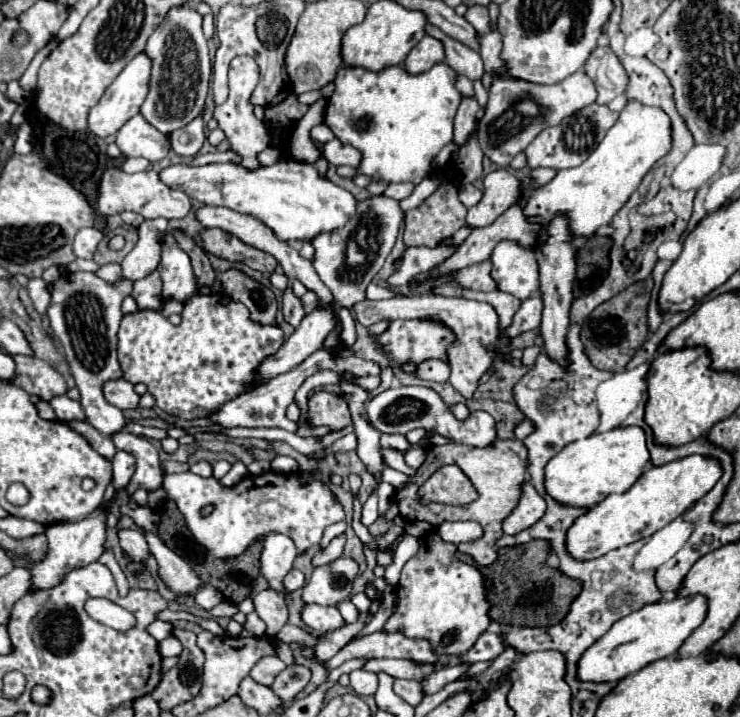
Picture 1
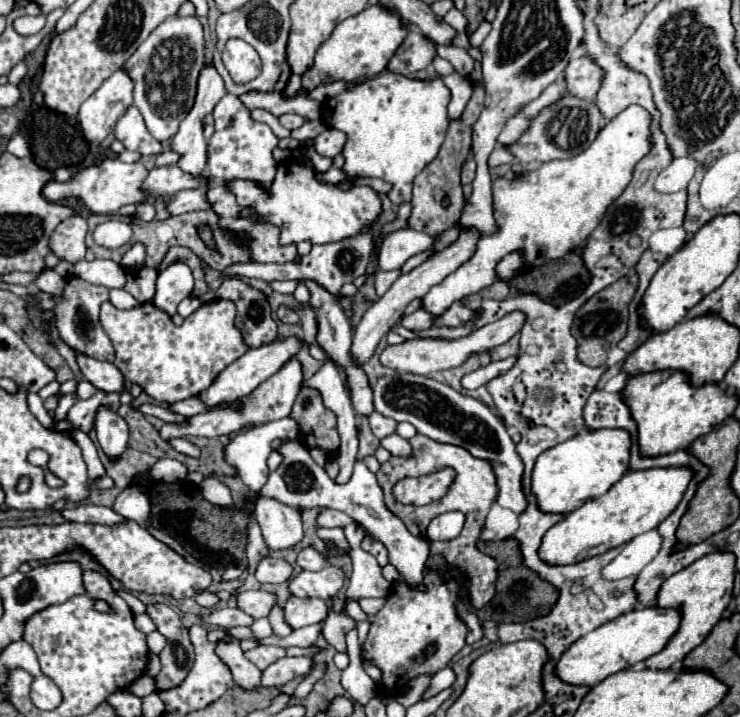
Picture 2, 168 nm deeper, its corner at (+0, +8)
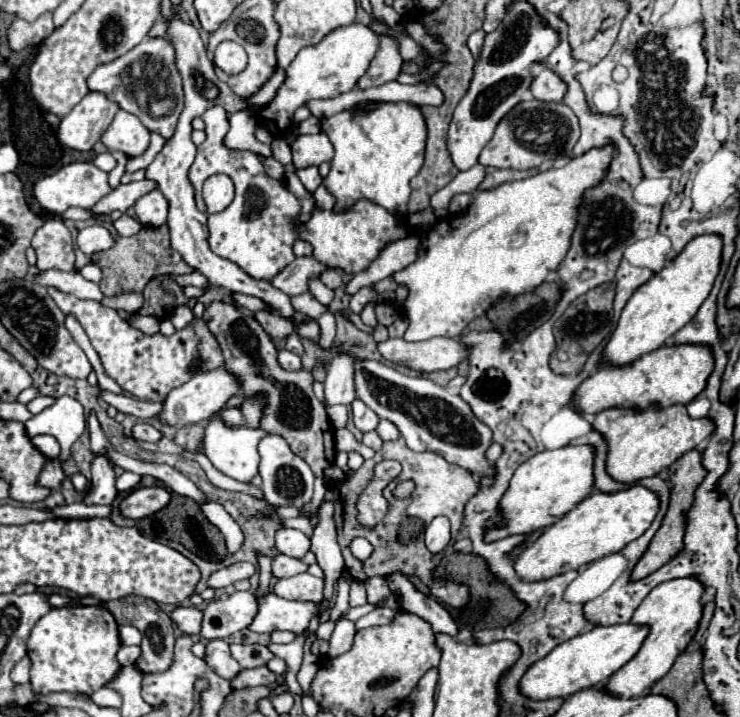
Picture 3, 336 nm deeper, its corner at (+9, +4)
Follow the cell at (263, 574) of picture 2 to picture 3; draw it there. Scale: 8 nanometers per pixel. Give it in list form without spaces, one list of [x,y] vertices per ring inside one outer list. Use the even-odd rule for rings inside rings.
[[[232,563],[232,565],[228,565],[228,567],[224,567],[224,569],[216,571],[216,573],[212,573],[208,577],[208,587],[212,587],[212,589],[224,589],[224,587],[228,587],[228,585],[240,581],[240,579],[252,577],[254,571],[256,571],[256,567],[252,563]]]

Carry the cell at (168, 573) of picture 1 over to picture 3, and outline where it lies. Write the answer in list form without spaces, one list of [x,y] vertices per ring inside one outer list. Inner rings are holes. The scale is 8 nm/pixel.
[[[70,503],[70,505],[56,505],[48,509],[54,517],[64,519],[92,519],[92,517],[110,517],[110,507],[106,505],[84,505],[84,503]]]

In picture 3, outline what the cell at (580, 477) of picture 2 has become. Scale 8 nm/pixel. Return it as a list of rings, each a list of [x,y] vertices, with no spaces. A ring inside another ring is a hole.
[[[566,445],[554,451],[542,451],[524,461],[510,479],[510,487],[500,499],[502,523],[484,531],[484,541],[492,543],[510,535],[528,535],[536,529],[550,527],[576,507],[594,487],[592,477],[594,451],[588,445]]]

